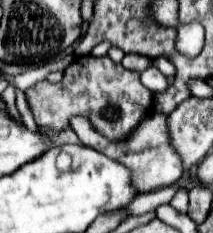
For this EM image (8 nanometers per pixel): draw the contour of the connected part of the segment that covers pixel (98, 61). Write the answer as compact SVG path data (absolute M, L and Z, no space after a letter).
M80 56L66 70L58 84L48 80L38 82L26 90L26 100L32 116L40 128L62 132L70 128L72 116L84 116L108 140L122 140L136 128L136 124L152 110L152 92L142 86L140 74L114 64L108 56Z

